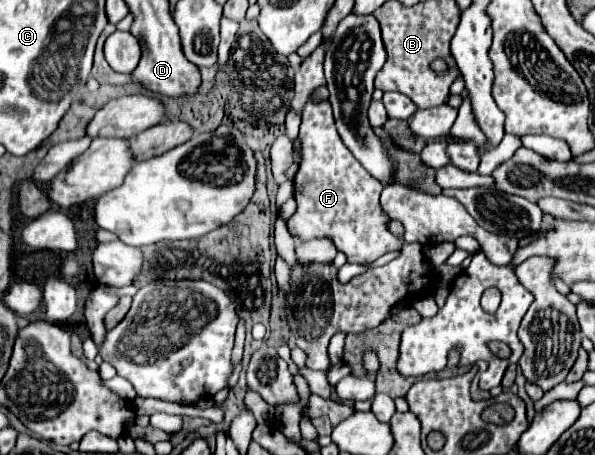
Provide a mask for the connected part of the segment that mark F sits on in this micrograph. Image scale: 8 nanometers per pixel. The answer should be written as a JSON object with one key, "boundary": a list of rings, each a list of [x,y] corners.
{"boundary":[[[329,102],[307,104],[303,108],[299,140],[301,140],[301,150],[303,150],[303,162],[301,162],[299,172],[295,176],[297,210],[287,220],[287,228],[289,228],[291,236],[297,238],[297,240],[311,240],[311,238],[327,236],[335,242],[337,250],[347,254],[347,262],[357,262],[357,264],[371,264],[379,256],[383,256],[385,252],[401,250],[403,242],[387,230],[387,216],[381,212],[381,206],[379,206],[379,194],[383,190],[383,184],[377,182],[353,158],[353,154],[349,154],[349,148],[343,146],[343,142],[337,134],[337,128],[333,124],[333,114],[331,114],[331,104]]]}

